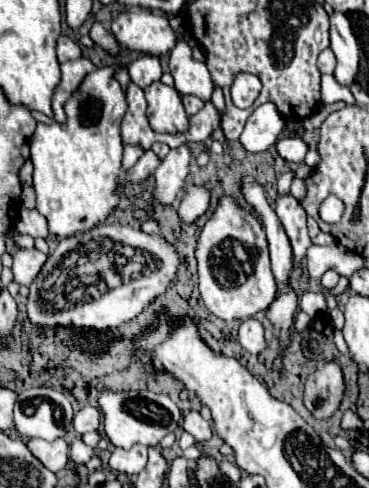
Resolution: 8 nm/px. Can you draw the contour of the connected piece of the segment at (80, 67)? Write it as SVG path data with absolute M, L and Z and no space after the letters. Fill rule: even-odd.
M86 57L66 61L66 63L60 65L62 79L60 79L60 83L58 83L58 87L54 89L54 95L52 95L52 111L54 111L54 119L58 123L64 123L64 109L62 109L64 99L68 99L68 95L72 95L72 91L80 85L80 79L84 79L84 75L88 75L94 69L96 67Z

